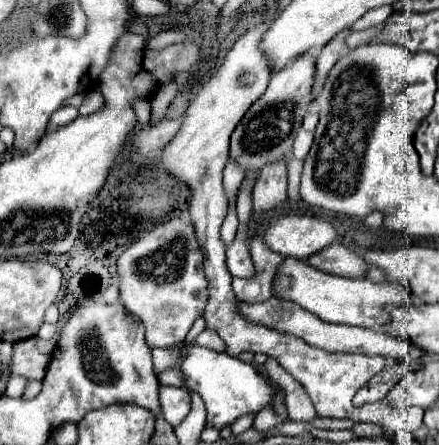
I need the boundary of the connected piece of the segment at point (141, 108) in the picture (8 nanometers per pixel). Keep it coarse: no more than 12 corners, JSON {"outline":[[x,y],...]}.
{"outline":[[139,97],[133,101],[137,121],[147,127],[149,99]]}

